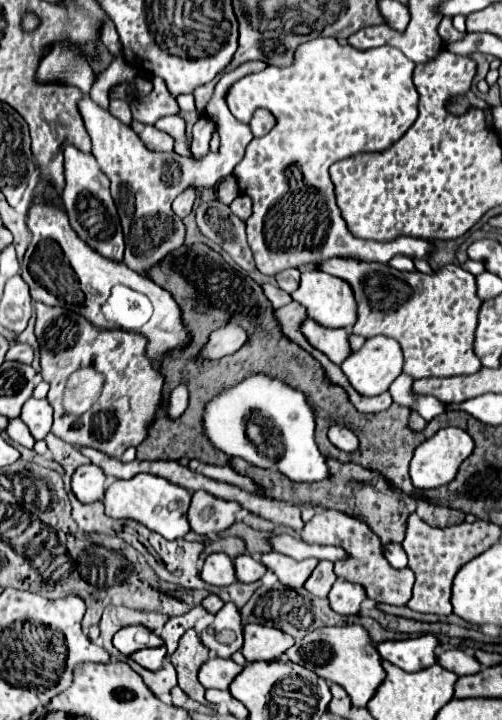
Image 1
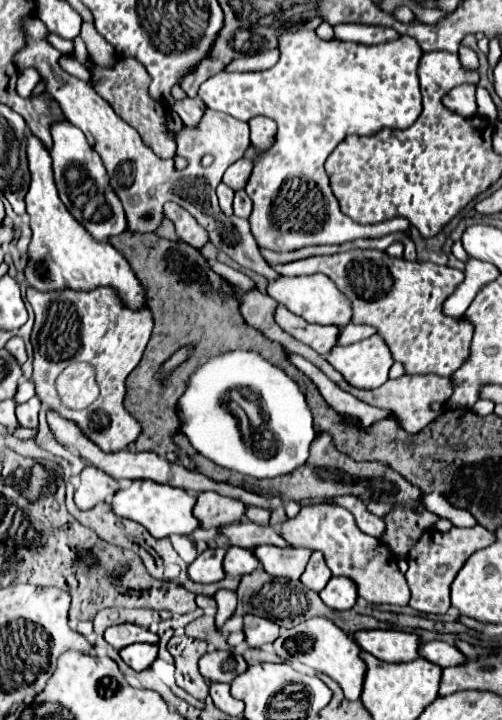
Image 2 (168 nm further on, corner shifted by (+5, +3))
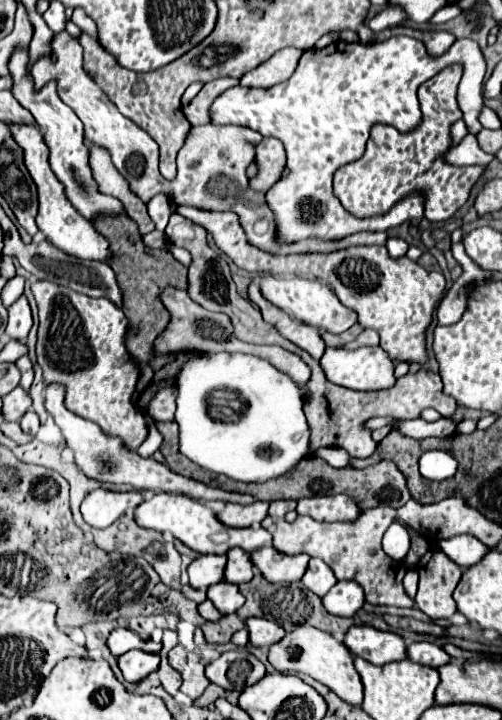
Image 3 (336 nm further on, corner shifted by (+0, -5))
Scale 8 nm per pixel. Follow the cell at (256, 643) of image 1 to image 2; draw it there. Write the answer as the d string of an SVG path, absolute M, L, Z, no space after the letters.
M246 615L244 617L244 635L246 635L248 647L258 649L266 643L274 643L280 637L280 627L276 623L272 623L270 619Z

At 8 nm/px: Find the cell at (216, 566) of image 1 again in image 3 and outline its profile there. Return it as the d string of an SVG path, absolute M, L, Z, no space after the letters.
M199 555L187 567L189 583L195 589L207 589L209 585L223 579L225 555Z

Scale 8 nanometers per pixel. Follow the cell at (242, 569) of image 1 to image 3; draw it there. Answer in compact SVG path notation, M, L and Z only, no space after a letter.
M239 547L227 551L227 565L225 565L225 581L229 583L245 583L253 577L253 563L249 561L249 553Z

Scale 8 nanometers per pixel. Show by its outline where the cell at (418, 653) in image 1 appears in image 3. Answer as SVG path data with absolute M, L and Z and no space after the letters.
M353 625L347 631L343 643L353 655L363 657L373 665L385 665L407 657L405 641L399 635L391 631L379 631L371 625Z

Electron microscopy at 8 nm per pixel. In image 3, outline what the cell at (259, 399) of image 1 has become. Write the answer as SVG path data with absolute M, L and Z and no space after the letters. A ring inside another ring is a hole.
M199 353L185 361L177 373L177 413L175 421L179 425L179 451L189 457L199 467L227 475L235 481L269 481L273 477L279 477L281 473L287 473L297 465L307 449L309 449L309 425L303 413L303 399L301 389L293 383L293 379L279 369L275 369L267 359L245 355L245 353ZM213 391L223 391L223 411L219 415L211 415L209 411L209 395ZM231 393L237 393L241 401L241 409L235 411L231 407Z

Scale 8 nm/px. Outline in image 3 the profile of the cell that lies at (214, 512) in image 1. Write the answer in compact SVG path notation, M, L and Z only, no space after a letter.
M253 501L251 505L227 503L225 509L217 513L217 517L229 527L259 527L261 521L267 517L267 509L267 501Z

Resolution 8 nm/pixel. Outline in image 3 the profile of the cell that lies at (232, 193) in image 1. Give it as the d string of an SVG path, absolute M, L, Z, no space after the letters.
M179 205L177 211L199 223L211 233L213 241L219 249L223 249L237 267L253 273L269 273L269 275L299 275L299 277L315 277L323 279L339 297L339 301L357 311L359 325L375 329L381 335L381 347L389 353L391 359L425 363L425 329L431 323L433 307L441 299L445 291L443 273L429 273L419 263L399 257L389 257L385 245L365 245L365 247L347 247L333 253L305 253L305 255L273 255L261 251L245 241L245 231L239 225L239 217L231 211L205 211L197 207Z

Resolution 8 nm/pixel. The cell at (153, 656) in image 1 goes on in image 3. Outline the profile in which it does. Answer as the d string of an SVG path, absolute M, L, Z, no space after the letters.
M129 651L119 657L119 669L125 677L125 681L137 683L149 673L157 671L159 667L159 655L145 653L145 651Z

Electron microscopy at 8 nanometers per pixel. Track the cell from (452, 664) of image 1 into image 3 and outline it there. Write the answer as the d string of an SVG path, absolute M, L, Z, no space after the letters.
M419 641L419 643L411 643L411 645L407 645L407 659L437 669L437 667L449 663L451 657L449 657L439 645L435 645L435 643L427 643L427 641Z

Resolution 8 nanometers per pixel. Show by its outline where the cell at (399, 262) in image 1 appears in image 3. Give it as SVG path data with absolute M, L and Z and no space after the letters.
M389 237L385 247L387 247L387 251L389 251L391 257L401 257L401 255L405 255L407 249L409 249L409 245L407 245L403 239L399 239L399 237Z

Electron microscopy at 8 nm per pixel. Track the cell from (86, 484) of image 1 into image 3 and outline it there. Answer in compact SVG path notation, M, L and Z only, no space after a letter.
M95 489L85 497L81 505L81 513L91 527L101 529L115 523L117 517L125 515L129 509L135 509L141 501L143 495L139 491L113 493L107 489Z

